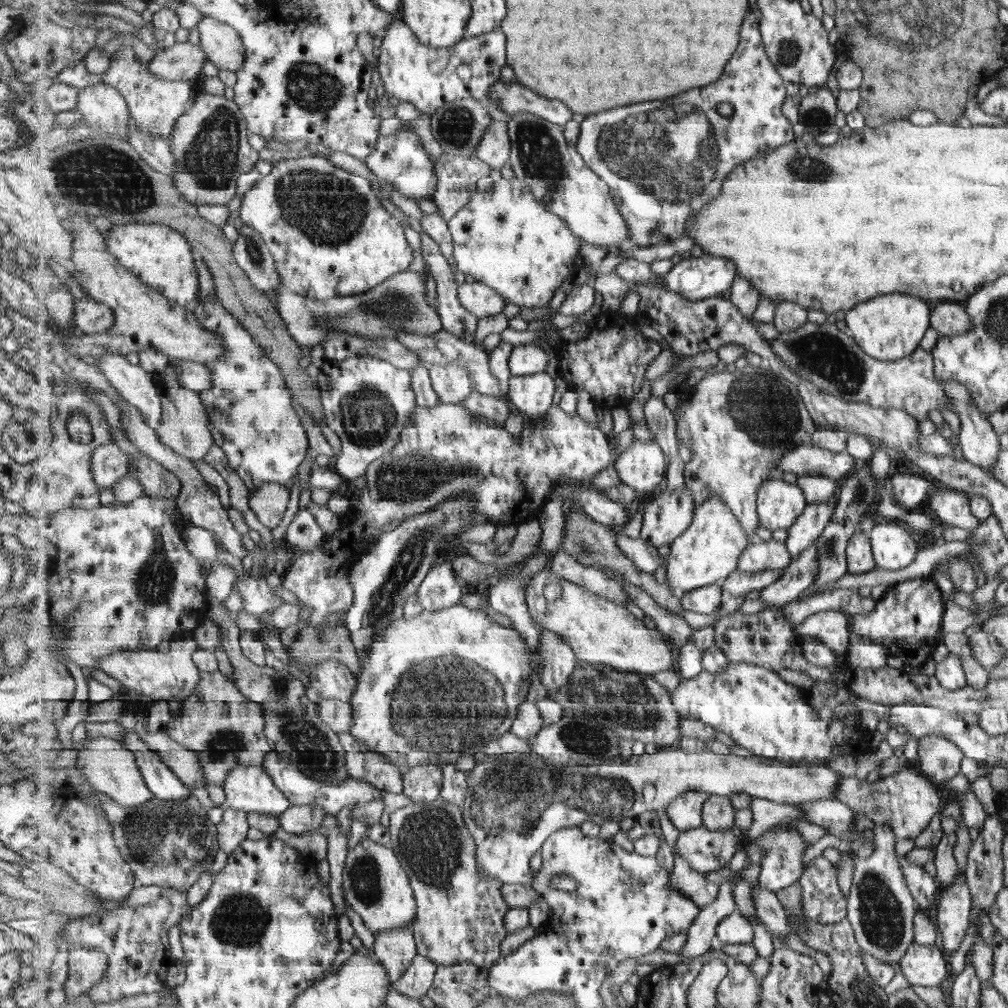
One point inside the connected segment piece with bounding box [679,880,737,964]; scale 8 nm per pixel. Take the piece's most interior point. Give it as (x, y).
(702, 933)

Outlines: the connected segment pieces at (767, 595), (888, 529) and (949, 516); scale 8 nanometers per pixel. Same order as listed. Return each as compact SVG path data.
M815 542L804 554L793 559L781 580L760 591L760 600L766 606L784 606L797 601L814 583L818 568L818 549Z
M877 521L870 533L876 563L883 570L905 568L914 558L917 543L892 521Z
M940 486L929 499L925 498L924 502L926 508L931 510L940 522L971 531L979 527L981 520L977 520L972 514L968 497L969 495L964 492Z

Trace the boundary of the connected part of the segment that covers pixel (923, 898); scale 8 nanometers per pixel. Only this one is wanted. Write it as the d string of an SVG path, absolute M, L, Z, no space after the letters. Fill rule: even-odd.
M904 856L898 858L898 863L907 891L909 891L916 906L928 909L935 905L939 888L934 878L926 874L921 865L905 861Z

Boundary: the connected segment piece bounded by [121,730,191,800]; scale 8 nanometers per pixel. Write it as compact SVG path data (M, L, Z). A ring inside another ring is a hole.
M126 731L121 744L135 754L137 765L141 770L147 788L158 800L182 800L191 797L191 789L183 784L181 778L163 763L161 756L150 750L143 736L137 732Z

